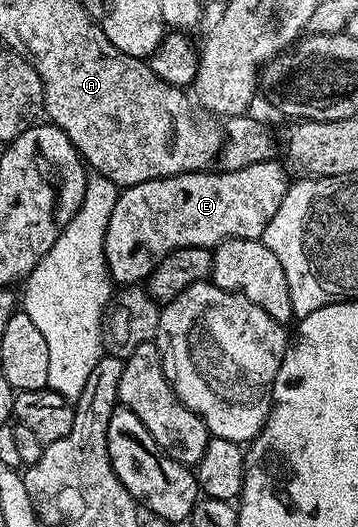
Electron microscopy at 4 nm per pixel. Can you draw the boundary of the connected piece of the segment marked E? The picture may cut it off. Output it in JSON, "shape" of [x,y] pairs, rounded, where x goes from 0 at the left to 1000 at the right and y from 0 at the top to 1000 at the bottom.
{"shape":[[[754,304],[665,323],[547,323],[346,355],[310,417],[299,417],[293,491],[307,528],[358,546],[402,537],[439,503],[500,471],[603,471],[631,452],[726,454],[813,351],[799,317],[777,307]]]}

